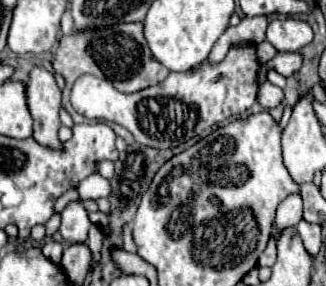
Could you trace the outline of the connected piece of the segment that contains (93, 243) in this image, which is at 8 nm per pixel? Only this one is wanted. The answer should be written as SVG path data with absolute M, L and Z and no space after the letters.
M92 224L88 233L86 244L92 252L92 267L98 265L102 249L103 233L99 226Z

